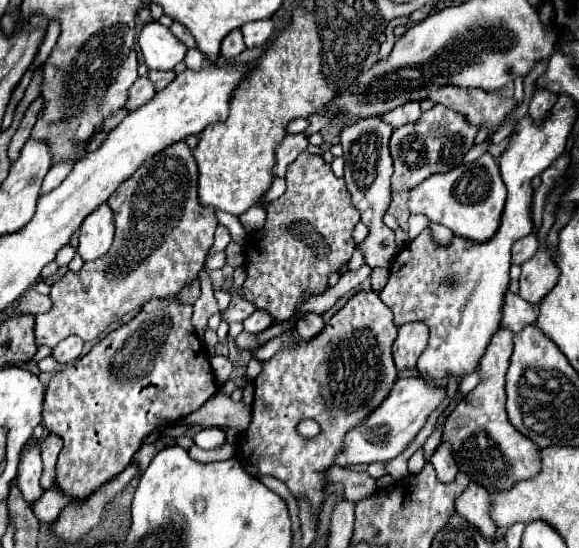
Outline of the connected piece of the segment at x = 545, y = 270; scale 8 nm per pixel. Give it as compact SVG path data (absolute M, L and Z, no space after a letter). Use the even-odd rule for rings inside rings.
M539 247L537 255L523 265L519 277L519 297L523 297L533 307L541 303L545 293L549 293L549 289L553 289L559 279L557 265L549 257L549 251Z

